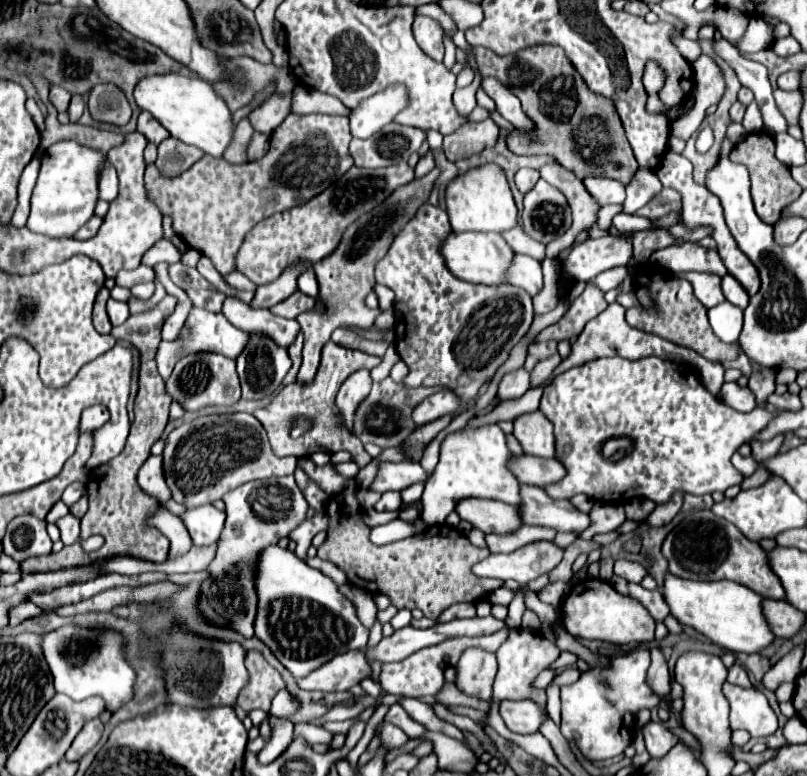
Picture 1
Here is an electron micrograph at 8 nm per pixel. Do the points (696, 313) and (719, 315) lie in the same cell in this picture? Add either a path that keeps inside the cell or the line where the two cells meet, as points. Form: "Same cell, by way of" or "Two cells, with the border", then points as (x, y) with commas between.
Two cells, with the border (707, 309), (709, 325), (712, 329), (712, 332), (716, 335), (716, 338), (724, 342), (724, 344), (732, 345), (737, 343)

